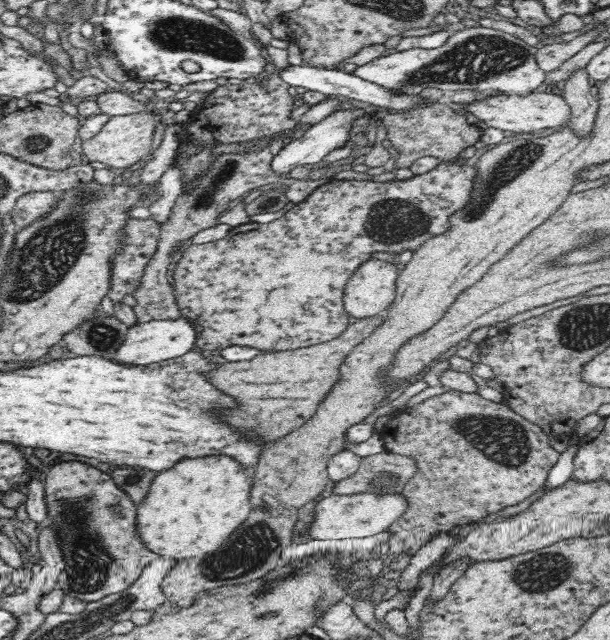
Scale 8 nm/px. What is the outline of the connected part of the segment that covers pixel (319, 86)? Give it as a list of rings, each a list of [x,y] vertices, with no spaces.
[[[289,65],[287,68],[283,67],[283,70],[279,70],[279,76],[281,80],[290,87],[303,86],[305,90],[317,90],[317,92],[321,92],[321,94],[325,94],[328,97],[346,96],[350,100],[356,100],[357,102],[375,104],[375,106],[379,106],[387,111],[409,111],[409,108],[413,108],[417,102],[421,102],[419,95],[414,97],[395,95],[395,92],[391,93],[391,91],[387,91],[387,89],[375,83],[363,80],[353,75],[353,73],[346,73],[345,71],[332,68],[327,69],[309,65]]]

